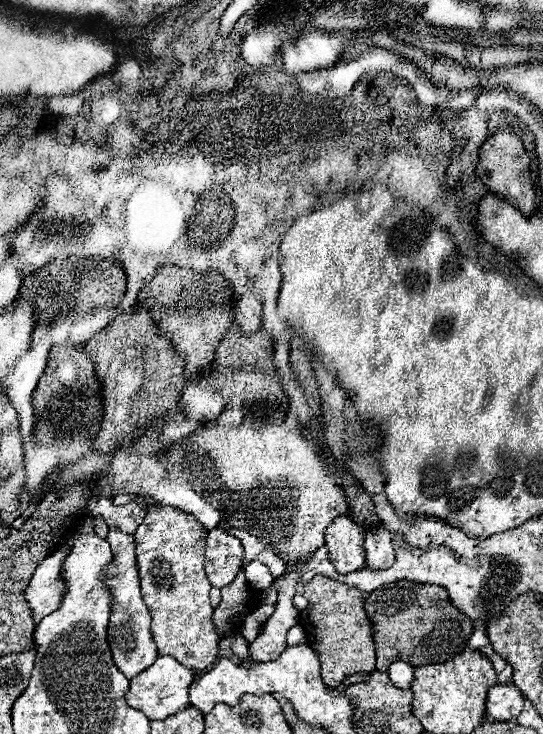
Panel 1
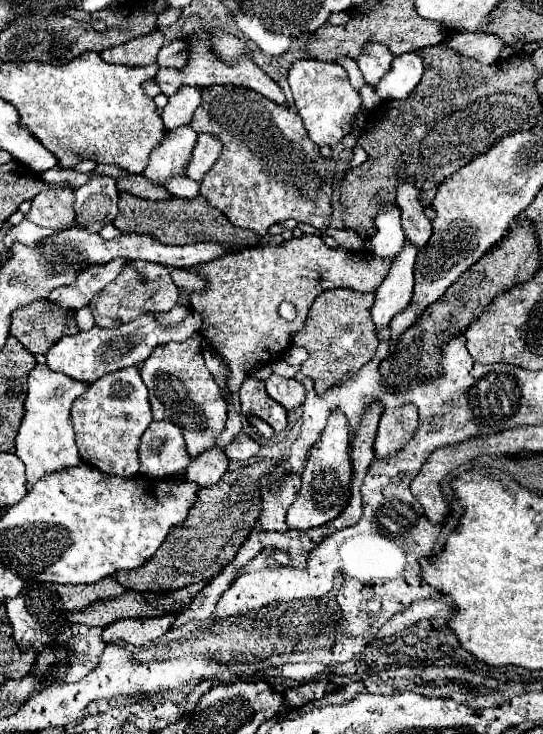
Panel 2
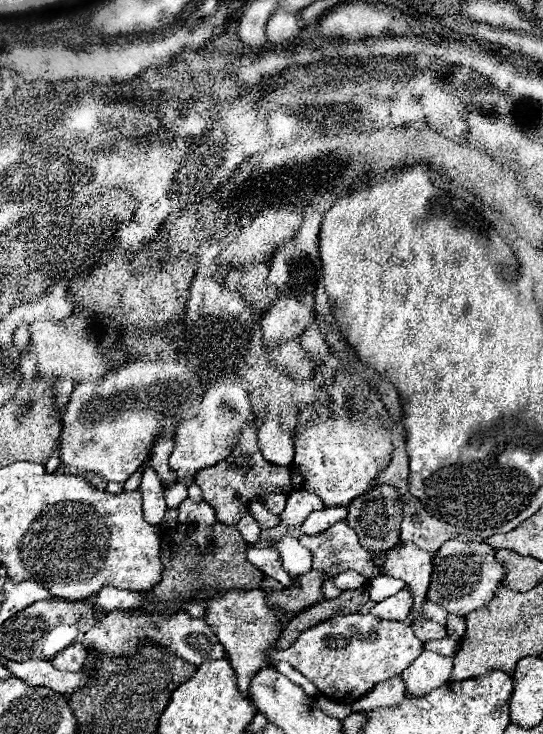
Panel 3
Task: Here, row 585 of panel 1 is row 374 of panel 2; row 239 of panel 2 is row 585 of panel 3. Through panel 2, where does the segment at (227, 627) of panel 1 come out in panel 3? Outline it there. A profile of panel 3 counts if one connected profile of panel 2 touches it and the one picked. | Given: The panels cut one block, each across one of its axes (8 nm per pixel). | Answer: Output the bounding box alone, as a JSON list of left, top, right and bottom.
[266,570,326,614]

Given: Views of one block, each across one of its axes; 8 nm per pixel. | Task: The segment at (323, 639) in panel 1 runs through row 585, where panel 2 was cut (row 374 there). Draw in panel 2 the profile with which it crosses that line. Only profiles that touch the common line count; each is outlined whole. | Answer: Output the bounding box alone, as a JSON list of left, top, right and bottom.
[294,288,378,394]

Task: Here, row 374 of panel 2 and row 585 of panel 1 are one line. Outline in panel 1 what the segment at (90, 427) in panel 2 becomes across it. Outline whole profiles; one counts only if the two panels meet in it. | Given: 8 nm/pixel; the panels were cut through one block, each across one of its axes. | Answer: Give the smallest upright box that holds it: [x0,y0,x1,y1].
[104,528,158,680]

